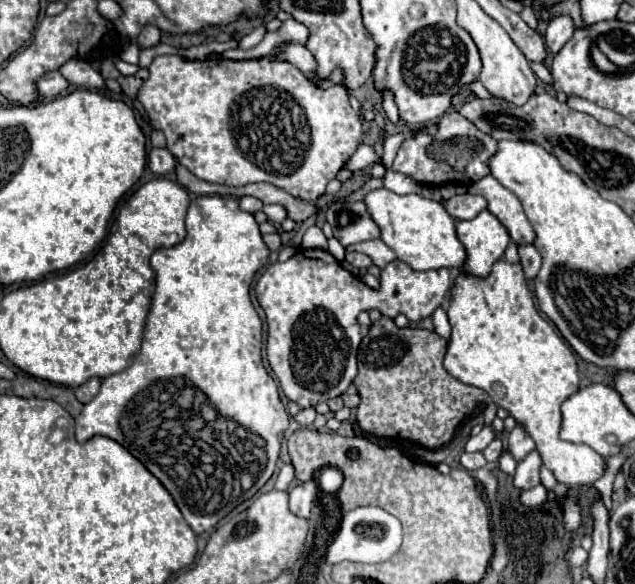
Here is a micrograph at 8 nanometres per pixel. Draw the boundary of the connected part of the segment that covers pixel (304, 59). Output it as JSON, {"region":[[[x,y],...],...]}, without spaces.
{"region":[[[290,45],[278,59],[286,59],[292,65],[296,65],[308,79],[312,79],[318,87],[328,89],[330,85],[344,85],[344,81],[330,81],[330,77],[334,77],[334,73],[342,73],[342,69],[334,69],[328,77],[320,79],[318,77],[318,63],[314,61],[314,55],[304,47],[304,45]]]}

